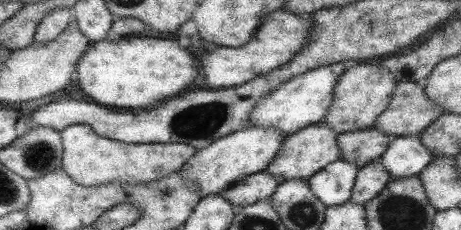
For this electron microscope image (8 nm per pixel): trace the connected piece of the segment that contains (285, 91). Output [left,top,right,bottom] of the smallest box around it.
[249,62,351,137]

